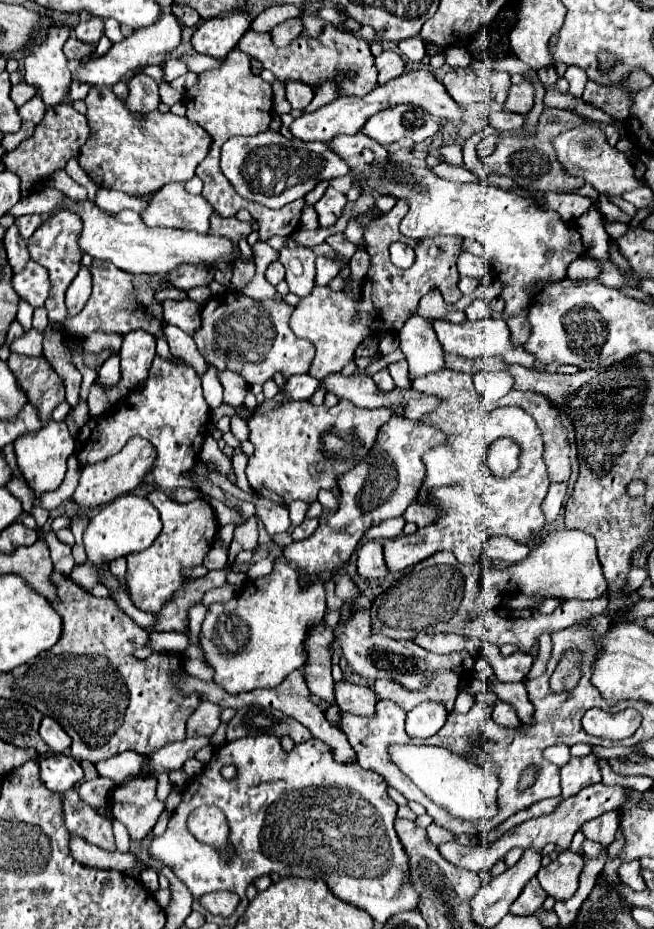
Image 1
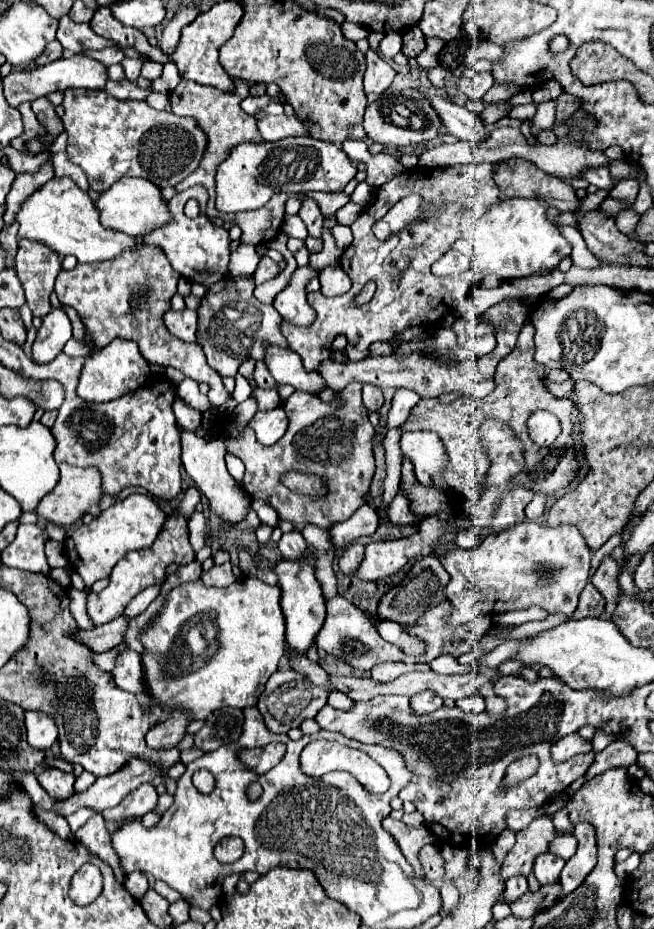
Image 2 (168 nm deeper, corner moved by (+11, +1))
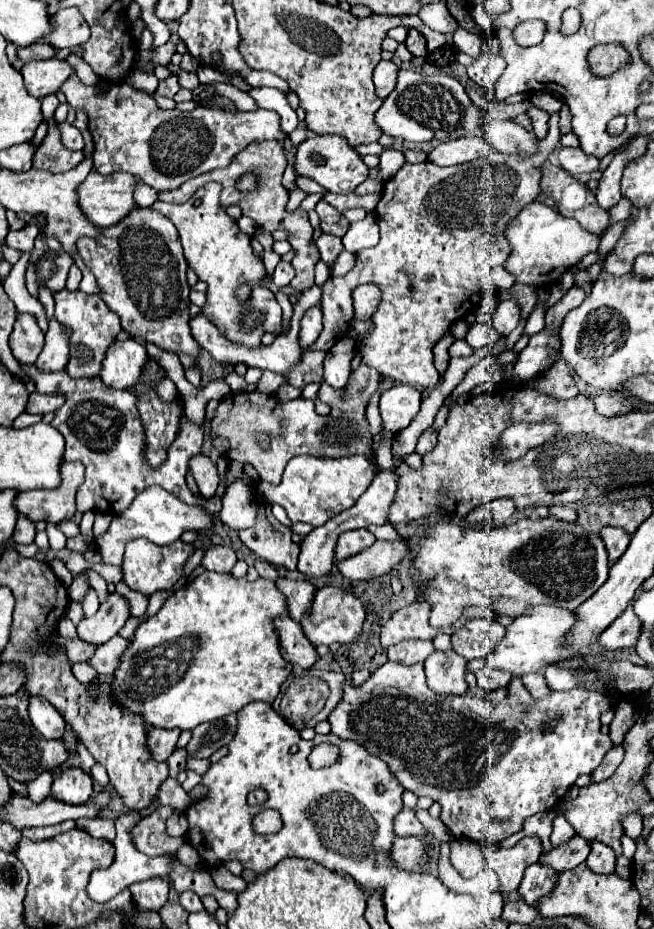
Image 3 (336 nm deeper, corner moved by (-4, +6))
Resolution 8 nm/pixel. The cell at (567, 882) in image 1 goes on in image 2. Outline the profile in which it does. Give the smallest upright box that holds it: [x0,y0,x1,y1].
[534,853,566,885]

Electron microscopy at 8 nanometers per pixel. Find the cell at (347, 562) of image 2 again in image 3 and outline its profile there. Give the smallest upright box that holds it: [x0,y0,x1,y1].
[335,530,375,560]

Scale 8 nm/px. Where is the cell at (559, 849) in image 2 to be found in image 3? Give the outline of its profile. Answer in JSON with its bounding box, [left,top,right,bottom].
[551,816,575,844]

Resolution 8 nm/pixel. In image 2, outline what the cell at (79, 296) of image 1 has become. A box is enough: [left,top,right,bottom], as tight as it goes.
[32,307,72,365]

